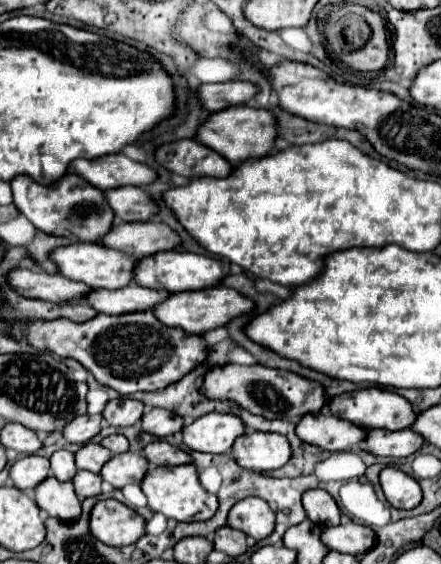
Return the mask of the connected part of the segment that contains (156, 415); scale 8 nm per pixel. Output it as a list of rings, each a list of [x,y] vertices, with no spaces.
[[[150,409],[142,417],[142,429],[156,437],[168,437],[180,433],[184,427],[184,419],[168,409]]]

